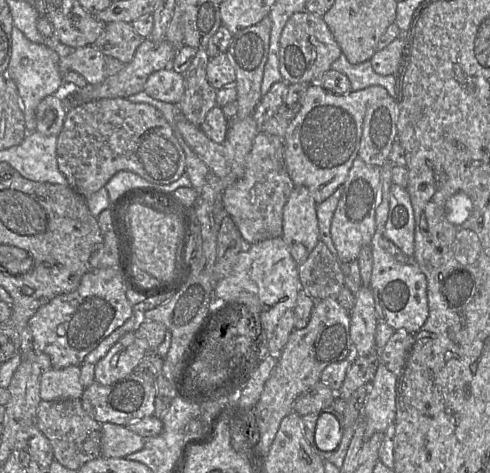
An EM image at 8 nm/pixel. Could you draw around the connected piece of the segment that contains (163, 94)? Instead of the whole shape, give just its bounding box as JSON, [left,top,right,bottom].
[144,66,185,105]

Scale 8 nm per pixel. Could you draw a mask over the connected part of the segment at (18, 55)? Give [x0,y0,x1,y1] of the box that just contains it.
[6,26,66,132]

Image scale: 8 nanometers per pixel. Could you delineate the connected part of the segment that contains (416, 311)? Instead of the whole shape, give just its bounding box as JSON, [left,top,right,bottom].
[369,163,429,334]

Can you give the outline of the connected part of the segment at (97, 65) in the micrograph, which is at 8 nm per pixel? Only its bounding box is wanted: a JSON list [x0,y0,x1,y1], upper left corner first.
[66,46,106,85]

